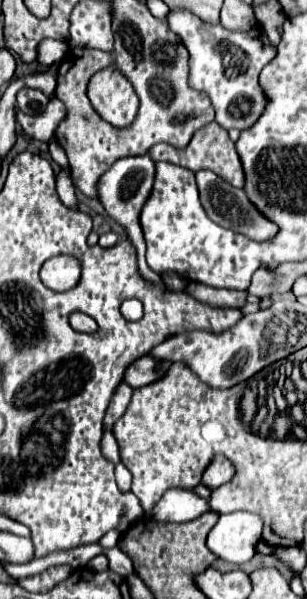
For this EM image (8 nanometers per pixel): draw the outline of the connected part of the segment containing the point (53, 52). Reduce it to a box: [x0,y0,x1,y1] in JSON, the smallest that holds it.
[36,38,68,65]

